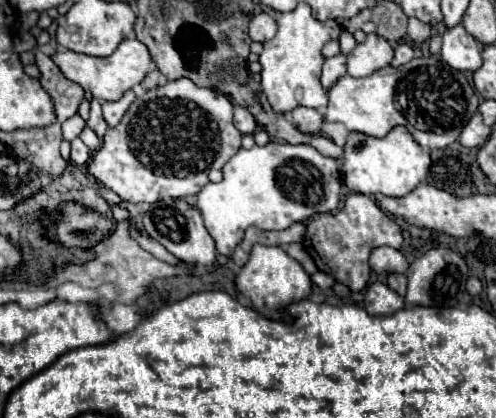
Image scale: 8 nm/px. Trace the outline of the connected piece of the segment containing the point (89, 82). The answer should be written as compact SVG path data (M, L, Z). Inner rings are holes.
M124 39L118 49L110 57L92 57L76 51L56 51L52 55L52 61L58 65L58 69L74 83L78 83L82 89L90 91L92 97L104 99L104 101L116 101L122 97L124 91L132 89L136 83L144 79L144 75L150 71L152 59L144 43L138 39Z

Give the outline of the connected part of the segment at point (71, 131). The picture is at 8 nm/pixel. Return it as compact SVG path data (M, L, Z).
M74 115L74 117L70 117L68 121L66 121L66 125L62 125L62 131L64 131L64 139L66 141L72 141L72 139L76 139L82 131L84 131L84 127L86 127L86 121L80 117L80 115Z

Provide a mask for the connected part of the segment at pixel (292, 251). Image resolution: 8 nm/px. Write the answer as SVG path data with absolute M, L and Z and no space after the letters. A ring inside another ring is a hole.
M290 243L290 245L286 245L284 249L286 249L286 253L288 253L292 259L296 259L296 261L304 267L304 271L306 271L306 273L310 273L310 275L312 275L312 273L316 273L316 271L318 271L318 269L316 269L316 265L314 265L314 261L312 261L312 257L304 251L304 247L302 247L300 243Z

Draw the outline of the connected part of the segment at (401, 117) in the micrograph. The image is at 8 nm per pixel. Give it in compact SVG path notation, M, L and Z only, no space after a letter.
M432 57L412 59L400 67L390 65L388 71L378 71L362 79L344 75L328 89L328 95L330 95L330 103L328 103L328 111L324 117L326 121L340 121L348 127L348 131L358 131L370 137L384 137L392 127L404 125L412 133L416 143L420 143L422 147L430 147L430 149L444 149L452 141L456 141L462 131L462 125L466 125L468 117L476 113L478 103L480 103L478 95L474 93L472 85L466 81L462 71L452 69L444 61L440 59L436 61Z

